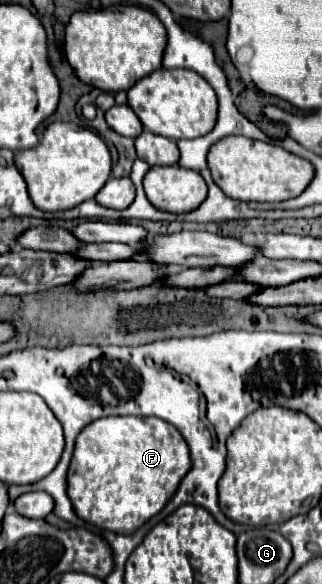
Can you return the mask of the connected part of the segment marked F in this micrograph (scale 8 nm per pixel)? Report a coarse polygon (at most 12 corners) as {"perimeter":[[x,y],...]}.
{"perimeter":[[161,418],[87,424],[67,470],[75,514],[133,534],[191,468]]}

